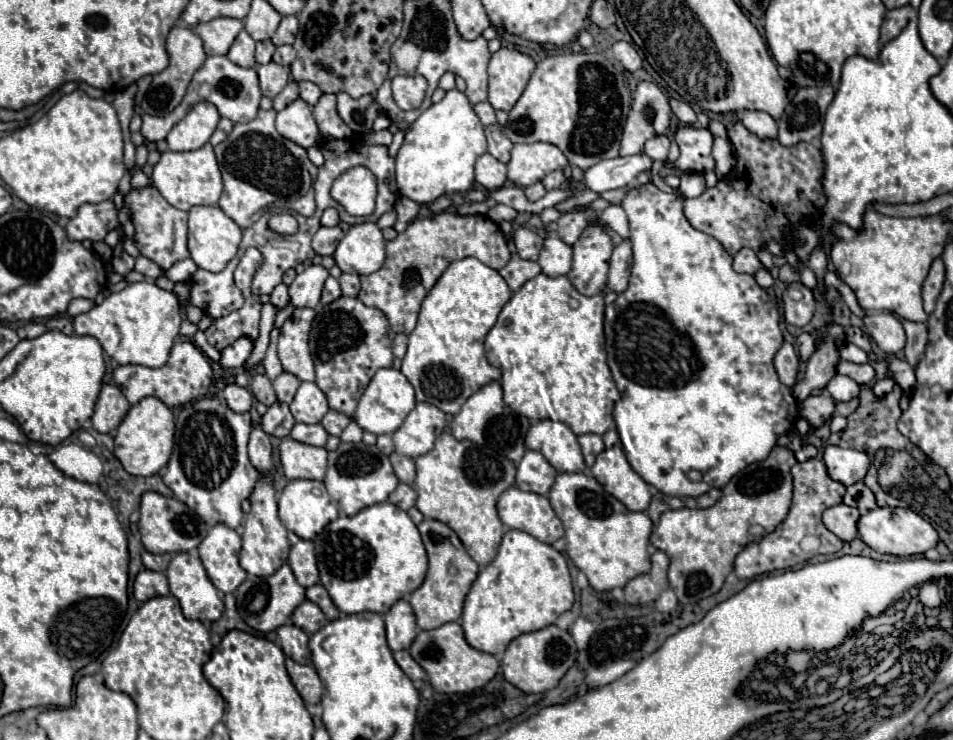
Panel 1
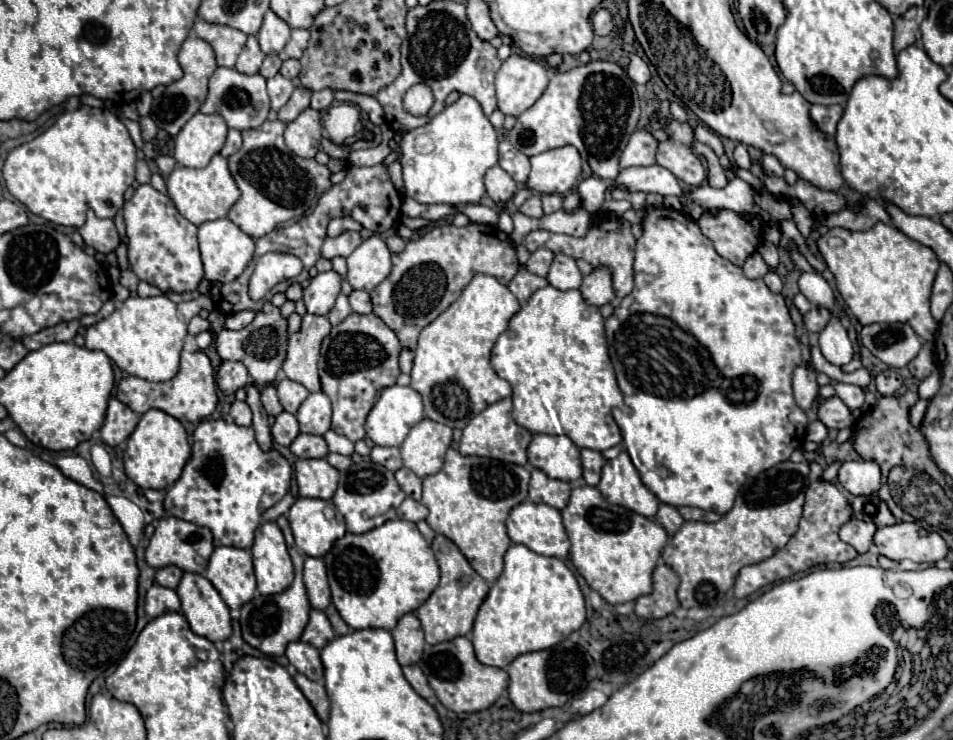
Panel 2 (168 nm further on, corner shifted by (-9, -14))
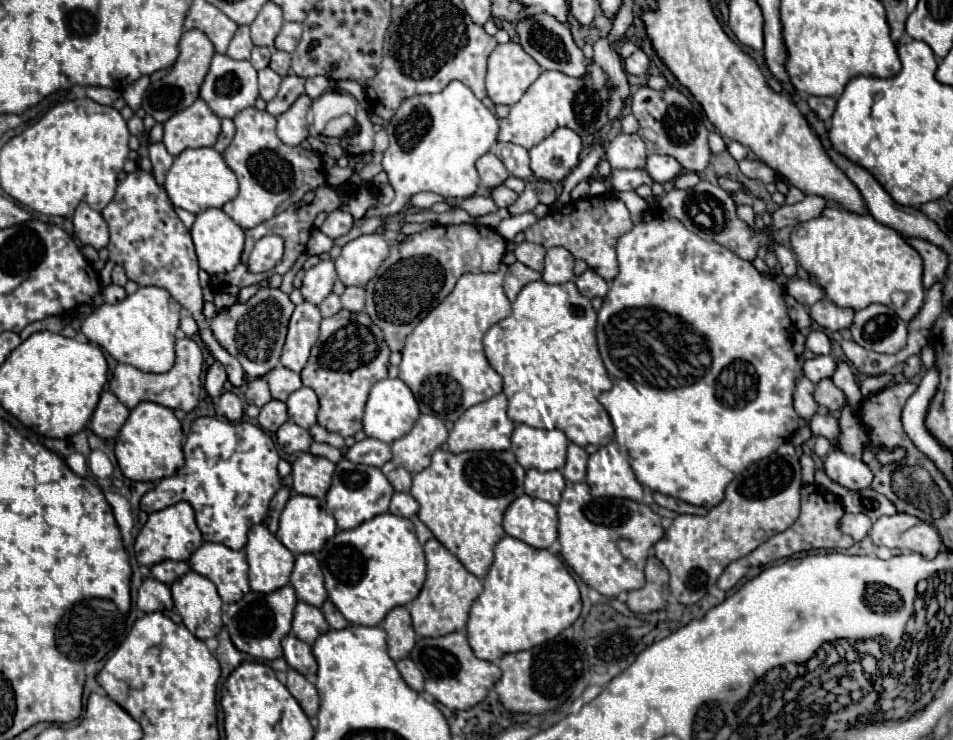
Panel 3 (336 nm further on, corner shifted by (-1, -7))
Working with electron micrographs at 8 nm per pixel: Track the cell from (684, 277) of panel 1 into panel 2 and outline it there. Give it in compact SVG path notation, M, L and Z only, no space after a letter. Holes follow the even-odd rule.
M650 208L644 222L644 234L636 240L634 250L634 290L620 300L614 314L606 320L606 340L610 350L610 360L614 364L618 386L624 394L624 408L614 408L612 416L620 426L623 444L632 463L640 474L646 488L664 504L670 506L694 506L702 510L714 510L726 514L736 498L738 488L750 478L756 476L776 462L788 460L790 454L802 446L806 436L808 418L794 402L792 394L792 372L802 364L800 344L794 334L794 322L790 318L788 306L782 294L766 290L764 280L750 280L742 274L742 268L722 258L712 242L700 232L698 224L692 222L686 214L674 212L670 208Z

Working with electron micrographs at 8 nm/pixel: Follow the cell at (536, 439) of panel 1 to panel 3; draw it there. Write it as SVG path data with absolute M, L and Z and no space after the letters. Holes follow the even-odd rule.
M518 425L512 433L512 451L524 469L564 469L568 439L558 429L548 431L530 425Z

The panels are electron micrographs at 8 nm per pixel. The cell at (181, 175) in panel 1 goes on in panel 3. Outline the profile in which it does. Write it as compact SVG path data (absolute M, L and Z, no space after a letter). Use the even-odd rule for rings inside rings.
M202 147L202 149L186 149L174 157L174 165L166 173L164 189L176 207L182 207L196 215L210 207L222 207L224 203L234 199L238 193L238 181L216 149Z

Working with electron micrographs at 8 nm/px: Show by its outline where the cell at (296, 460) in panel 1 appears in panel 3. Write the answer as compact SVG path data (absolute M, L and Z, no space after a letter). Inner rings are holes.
M302 453L292 463L292 481L294 491L302 495L312 495L322 499L330 487L334 473L334 463L312 453Z

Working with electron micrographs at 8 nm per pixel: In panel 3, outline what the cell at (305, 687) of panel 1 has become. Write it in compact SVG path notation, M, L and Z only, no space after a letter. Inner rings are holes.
M288 669L288 681L286 681L288 691L292 693L292 697L300 703L300 707L304 709L304 713L308 717L314 717L318 713L320 707L320 695L316 691L316 687L296 669Z

